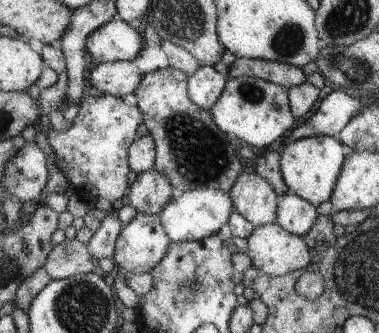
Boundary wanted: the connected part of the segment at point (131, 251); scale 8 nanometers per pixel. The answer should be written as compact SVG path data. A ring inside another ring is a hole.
M136 214L121 227L111 259L126 274L149 274L172 243L158 214Z

